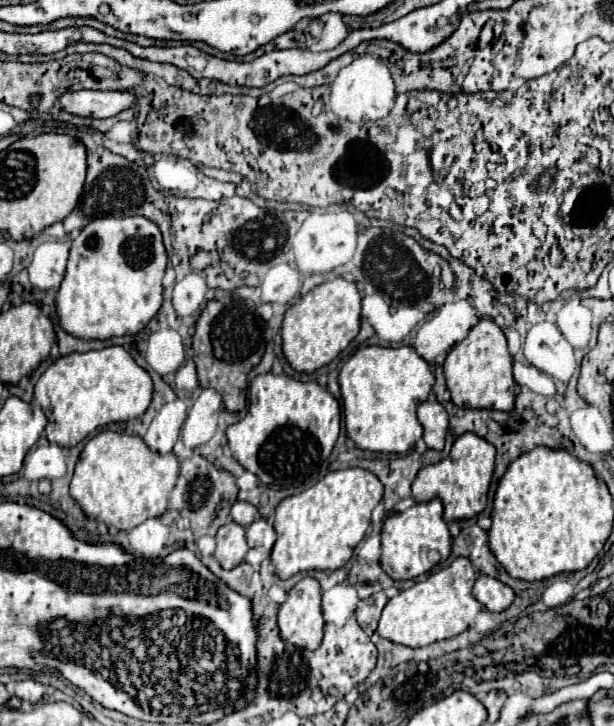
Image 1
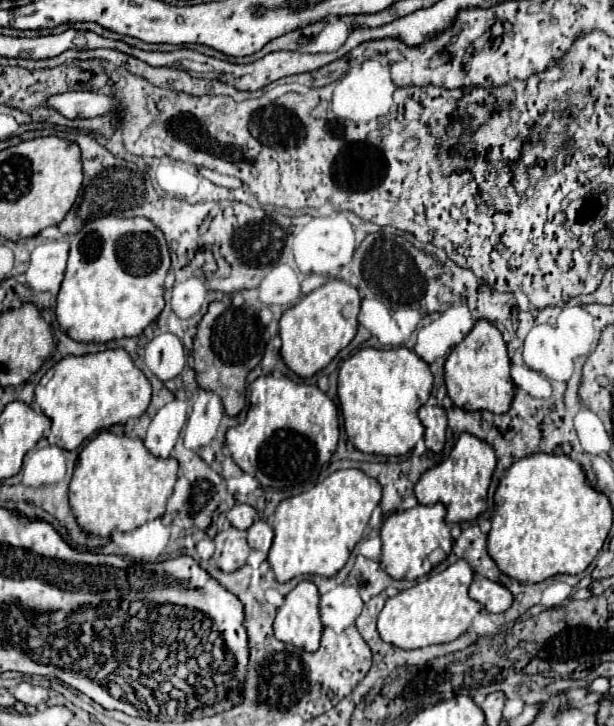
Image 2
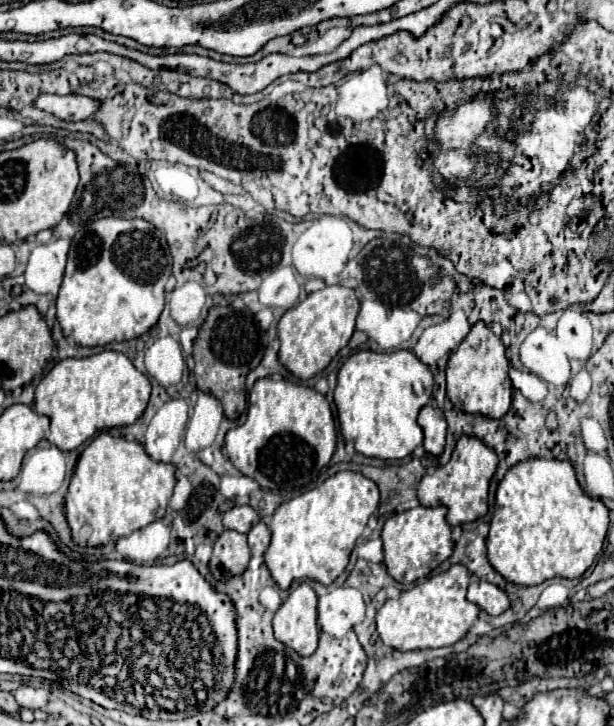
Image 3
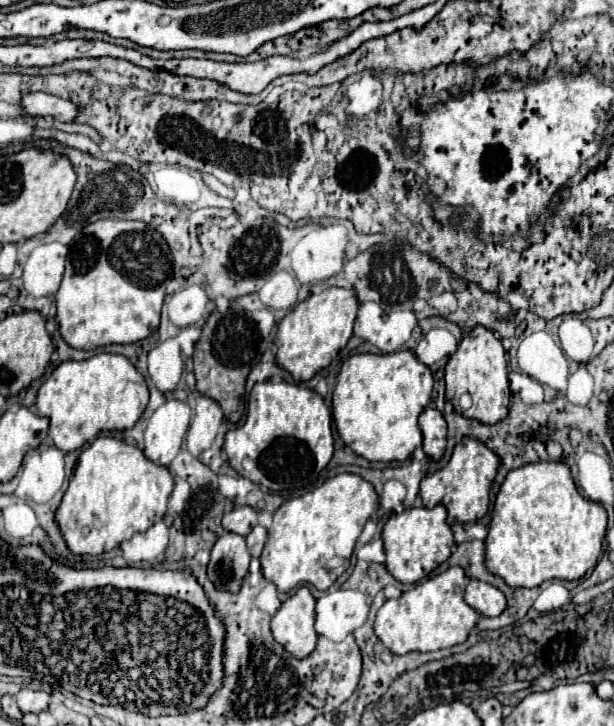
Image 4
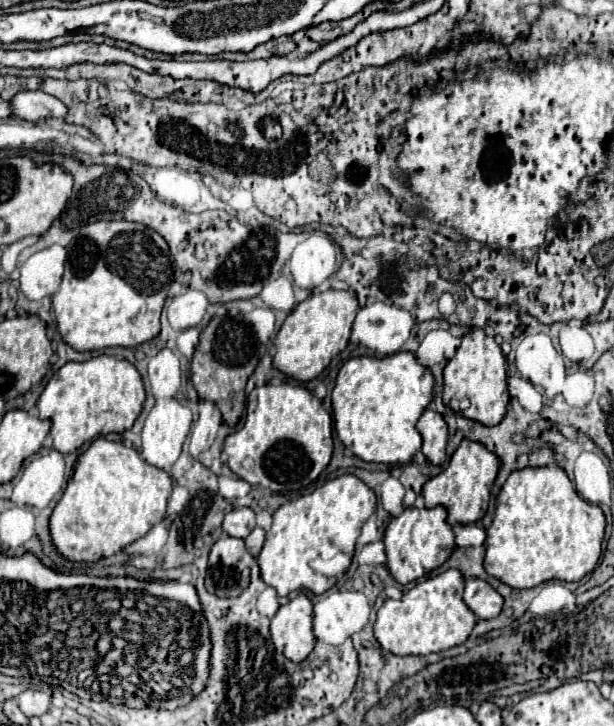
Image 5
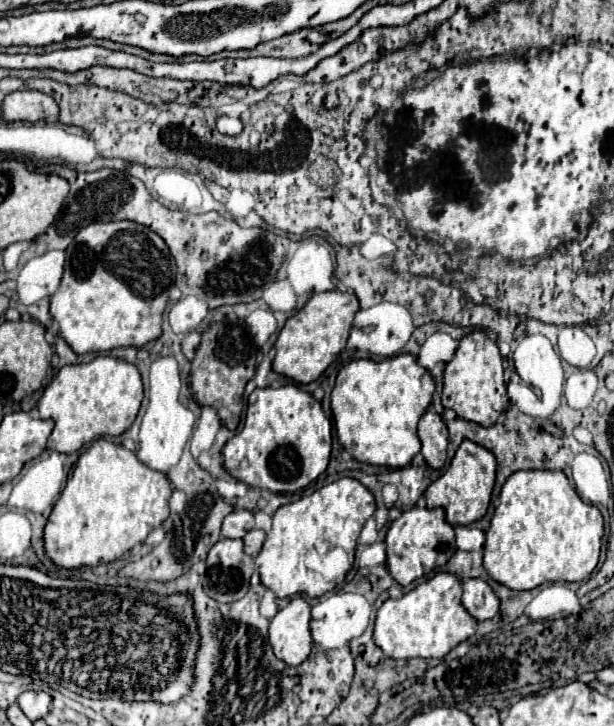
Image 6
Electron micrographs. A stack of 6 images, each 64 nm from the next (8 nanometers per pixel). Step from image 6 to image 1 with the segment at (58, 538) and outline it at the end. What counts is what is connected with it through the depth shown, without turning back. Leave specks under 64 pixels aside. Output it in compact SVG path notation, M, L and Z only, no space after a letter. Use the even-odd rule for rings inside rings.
M102 430L86 442L78 458L70 482L70 496L88 518L104 526L114 526L116 530L132 530L144 520L158 518L166 512L178 472L180 468L174 454L162 456L152 452L140 436Z

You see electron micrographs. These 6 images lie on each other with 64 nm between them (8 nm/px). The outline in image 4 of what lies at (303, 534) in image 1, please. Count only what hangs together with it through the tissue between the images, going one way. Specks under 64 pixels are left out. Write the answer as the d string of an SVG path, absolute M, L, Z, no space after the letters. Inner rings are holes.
M338 474L330 480L326 480L322 486L318 486L316 490L292 498L288 502L284 502L276 512L274 512L274 522L268 528L268 540L264 546L264 552L260 556L260 564L262 564L262 574L268 582L276 584L278 592L290 592L302 584L312 584L316 590L326 590L334 584L334 580L346 570L346 566L340 566L336 570L324 570L318 560L328 552L330 556L342 556L342 558L350 558L354 544L366 524L366 520L372 516L372 512L378 508L378 494L372 488L372 484L368 484L362 476L356 474Z

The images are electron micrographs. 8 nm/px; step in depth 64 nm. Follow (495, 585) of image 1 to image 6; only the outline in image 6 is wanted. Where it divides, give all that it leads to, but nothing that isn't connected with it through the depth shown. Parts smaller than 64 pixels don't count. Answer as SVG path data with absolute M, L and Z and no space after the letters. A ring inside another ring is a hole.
M480 578L464 580L462 582L462 590L464 590L464 594L462 594L462 606L478 622L494 618L498 614L500 600L496 598L496 594L492 592L492 588L484 580L480 580Z

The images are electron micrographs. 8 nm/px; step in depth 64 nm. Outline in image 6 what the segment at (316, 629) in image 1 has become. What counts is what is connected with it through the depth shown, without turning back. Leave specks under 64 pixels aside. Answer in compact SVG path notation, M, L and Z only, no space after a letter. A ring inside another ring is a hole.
M302 596L288 602L286 608L270 620L268 642L274 654L288 666L302 664L312 650L310 636L310 606Z

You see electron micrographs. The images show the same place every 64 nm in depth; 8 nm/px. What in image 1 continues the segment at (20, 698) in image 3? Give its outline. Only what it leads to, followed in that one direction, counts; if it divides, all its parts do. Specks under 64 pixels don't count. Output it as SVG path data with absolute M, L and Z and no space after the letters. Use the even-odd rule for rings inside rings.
M22 680L22 682L16 682L16 690L14 694L20 698L20 700L28 700L32 704L40 702L46 694L46 688L44 684L40 682L34 682L34 680Z

